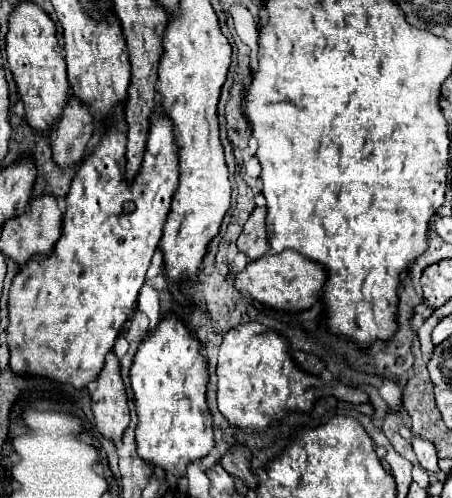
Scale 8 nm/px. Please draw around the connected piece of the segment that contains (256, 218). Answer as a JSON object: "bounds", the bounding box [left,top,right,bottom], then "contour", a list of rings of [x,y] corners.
{"bounds":[237,208,271,260],"contour":[[[255,208],[243,226],[243,232],[237,238],[237,248],[249,256],[251,260],[257,260],[263,254],[271,252],[271,246],[267,244],[267,230],[265,230],[265,208]]]}

